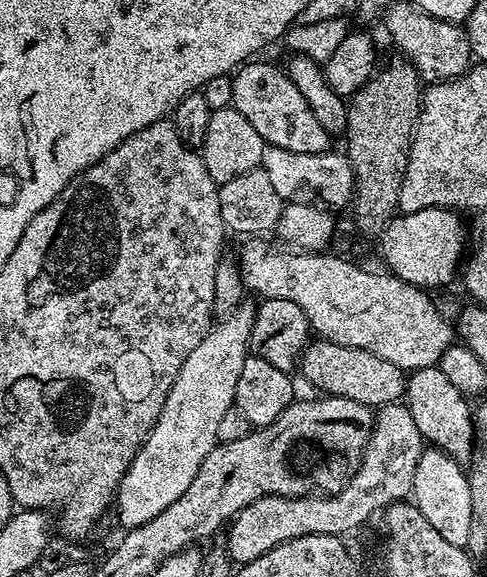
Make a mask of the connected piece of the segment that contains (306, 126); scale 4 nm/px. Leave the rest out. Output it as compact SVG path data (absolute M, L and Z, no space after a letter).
M248 61L234 72L231 81L233 85L231 106L237 109L237 113L241 113L241 117L245 117L245 121L249 121L249 125L253 125L253 129L257 129L257 133L261 133L264 144L289 149L293 153L324 154L330 148L327 146L333 143L332 136L327 134L321 121L317 121L317 117L313 117L313 109L307 104L307 98L303 96L301 89L297 89L297 85L293 85L293 81L287 76L286 70L282 66L274 67L271 63L255 62L259 61Z

